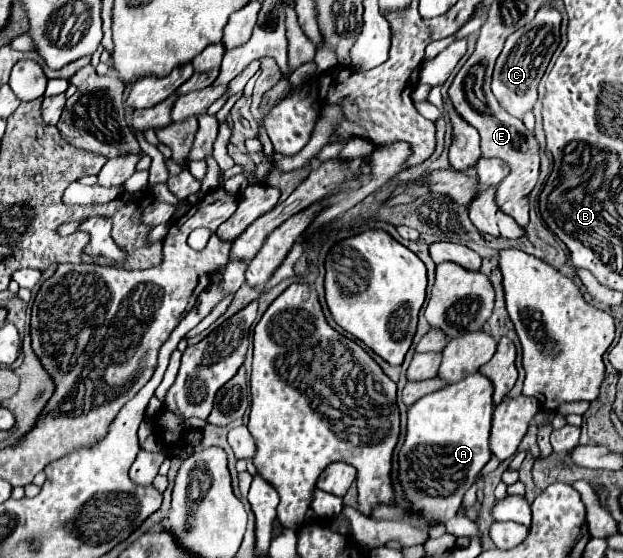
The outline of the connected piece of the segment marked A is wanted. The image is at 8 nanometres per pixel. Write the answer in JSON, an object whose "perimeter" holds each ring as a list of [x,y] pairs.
{"perimeter":[[[481,373],[429,393],[409,407],[407,439],[399,453],[399,479],[413,511],[435,523],[445,523],[457,515],[465,491],[491,459],[491,417],[493,383]]]}

